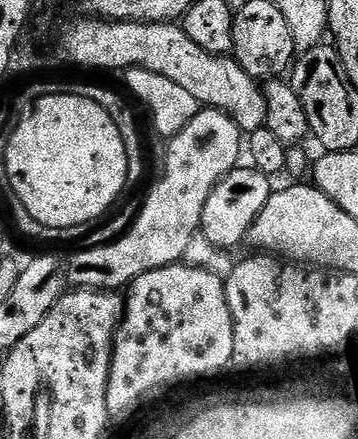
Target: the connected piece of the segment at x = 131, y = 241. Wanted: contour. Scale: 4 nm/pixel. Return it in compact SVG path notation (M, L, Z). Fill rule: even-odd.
M203 108L182 130L170 137L164 176L152 186L139 208L139 217L124 236L87 248L65 264L72 289L94 288L97 292L126 289L138 276L183 260L189 241L200 231L209 194L228 172L240 163L241 133L237 125L215 108Z

